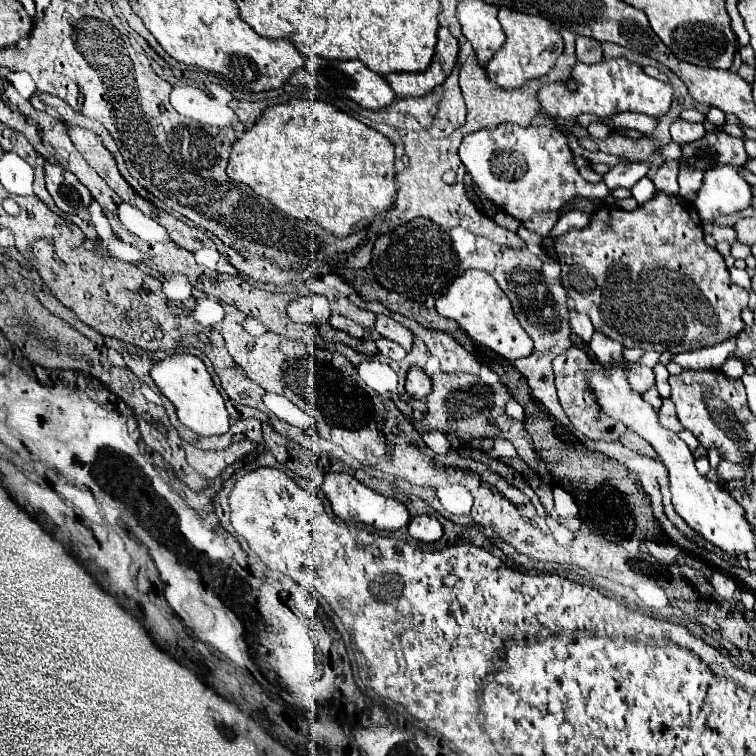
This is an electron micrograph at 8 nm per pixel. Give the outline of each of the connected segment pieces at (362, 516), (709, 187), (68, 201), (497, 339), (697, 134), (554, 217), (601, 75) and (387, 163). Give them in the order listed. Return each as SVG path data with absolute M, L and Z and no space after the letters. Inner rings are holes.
M343 472L341 474L325 474L321 492L331 502L335 516L343 522L361 522L361 524L373 526L377 530L387 530L387 532L395 532L409 524L409 512L401 502L373 492L371 488L367 488L365 484L355 480L351 474L343 474Z
M711 168L705 172L695 208L703 222L717 216L729 216L751 206L751 186L737 174L735 168Z
M45 162L45 182L57 208L65 214L81 214L91 204L89 190L69 170Z
M465 270L459 278L451 282L447 292L437 298L435 308L441 316L455 320L467 332L467 336L471 336L473 342L491 348L505 360L513 362L519 358L527 358L533 352L533 340L515 318L509 298L495 284L493 276L483 270Z
M675 120L671 124L671 138L677 144L687 144L687 142L695 142L699 138L705 136L705 126L703 124L695 124L695 122L685 122L685 120Z
M539 212L524 223L525 227L531 232L539 234L539 236L549 236L551 228L555 226L555 222L559 220L557 212Z
M613 58L591 66L577 62L571 70L569 80L575 82L575 88L569 88L569 82L547 82L541 84L541 88L537 90L537 100L549 116L567 120L581 114L595 114L607 118L621 112L641 112L661 118L671 106L671 86L647 76L639 64L625 58Z
M291 100L287 104L279 104L279 106L269 106L263 116L259 118L259 122L247 130L235 144L233 144L233 150L231 150L231 158L229 158L229 166L227 166L227 176L233 180L233 182L243 182L247 186L251 186L259 196L267 198L273 206L279 208L279 204L287 204L287 216L293 216L297 220L313 220L317 222L323 230L331 232L333 236L337 238L345 238L353 232L359 232L363 228L367 228L369 224L373 224L375 218L379 218L381 214L385 214L387 210L391 210L393 206L393 200L395 200L395 154L393 154L393 144L391 140L387 140L383 134L375 132L373 128L365 126L363 122L351 118L349 114L341 112L339 108L335 108L333 104L327 104L327 102L317 102L317 100Z

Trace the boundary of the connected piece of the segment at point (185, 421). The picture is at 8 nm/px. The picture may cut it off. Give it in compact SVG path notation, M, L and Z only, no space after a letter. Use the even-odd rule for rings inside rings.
M175 354L165 360L159 360L151 368L151 378L157 384L159 392L175 406L179 422L193 430L199 436L215 436L225 434L231 428L229 412L225 408L225 400L221 398L219 390L213 384L211 374L207 372L207 366L203 360L191 354Z

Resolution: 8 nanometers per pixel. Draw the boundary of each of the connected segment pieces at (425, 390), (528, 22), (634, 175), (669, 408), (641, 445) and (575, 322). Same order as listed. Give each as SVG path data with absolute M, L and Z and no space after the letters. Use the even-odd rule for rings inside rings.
M413 366L409 368L405 390L411 398L425 398L431 392L431 378L419 366Z
M509 8L499 10L499 22L507 36L505 44L495 52L495 56L487 62L485 72L489 80L501 88L519 88L531 78L545 76L563 54L563 36L555 30L553 22L543 16L529 16Z
M631 162L631 164L621 164L613 166L605 176L603 182L607 188L613 192L615 188L633 188L637 180L641 180L647 174L647 162Z
M669 398L663 400L663 406L659 410L659 422L661 422L663 428L669 428L673 432L679 432L681 430L681 424L679 424L679 420L675 416L675 404Z
M626 431L620 438L620 442L627 448L635 451L639 451L642 454L647 455L650 458L657 458L658 455L653 447L639 435Z
M571 310L569 312L569 316L571 316L571 328L573 328L573 332L583 340L583 342L591 342L591 336L593 336L593 324L591 324L591 320L585 316L585 314L577 314L575 310Z

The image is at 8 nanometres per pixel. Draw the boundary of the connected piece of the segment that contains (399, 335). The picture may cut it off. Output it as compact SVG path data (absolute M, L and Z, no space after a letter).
M379 314L377 316L377 322L375 322L375 330L387 338L387 340L393 340L397 342L401 348L405 348L407 352L411 352L413 348L413 332L409 328L405 328L403 324L395 322L391 316L385 316L385 314Z

